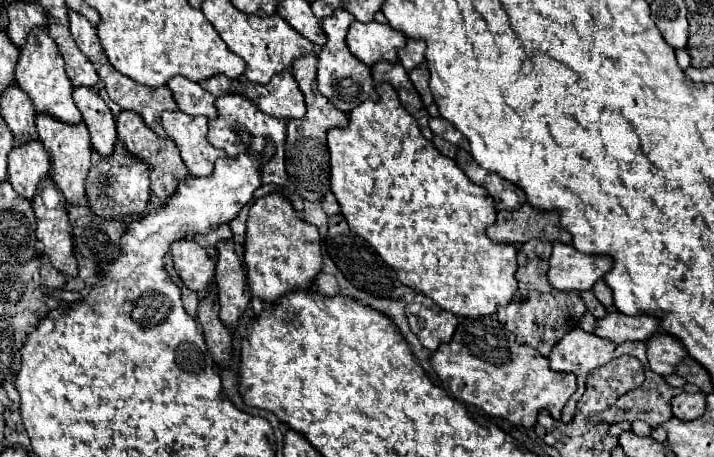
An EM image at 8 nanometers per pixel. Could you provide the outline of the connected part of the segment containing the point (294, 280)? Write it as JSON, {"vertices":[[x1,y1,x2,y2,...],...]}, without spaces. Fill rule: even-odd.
{"vertices":[[273,192,259,200,249,210,245,234,245,268,253,296,261,300,279,300,291,290,307,290,313,278,321,272,321,242,315,226,297,216,291,202]]}

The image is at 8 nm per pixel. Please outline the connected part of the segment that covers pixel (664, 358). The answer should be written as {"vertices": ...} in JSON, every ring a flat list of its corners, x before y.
{"vertices":[[665,332,653,334,645,344,649,368,661,376,673,374,675,366,687,356,683,344,673,336,665,336]]}

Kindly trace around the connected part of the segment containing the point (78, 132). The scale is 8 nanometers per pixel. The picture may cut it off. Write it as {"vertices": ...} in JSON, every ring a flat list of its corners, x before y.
{"vertices":[[45,114,35,116,35,126,39,132,39,140,43,142,45,150,51,156,51,172,49,176,55,180,59,190,65,194,67,202,77,204,79,198,85,198,85,176,89,170,89,158,91,158,91,140,89,130,83,122,79,124,65,124,55,118,49,118]]}

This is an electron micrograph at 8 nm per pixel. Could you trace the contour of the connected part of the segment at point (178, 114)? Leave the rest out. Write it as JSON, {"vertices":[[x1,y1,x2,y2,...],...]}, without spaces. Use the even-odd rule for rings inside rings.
{"vertices":[[165,110,161,114,161,126,167,136,177,144,179,154,193,176,209,176,217,158,225,152,213,148,207,142,207,118,187,116,181,110]]}

